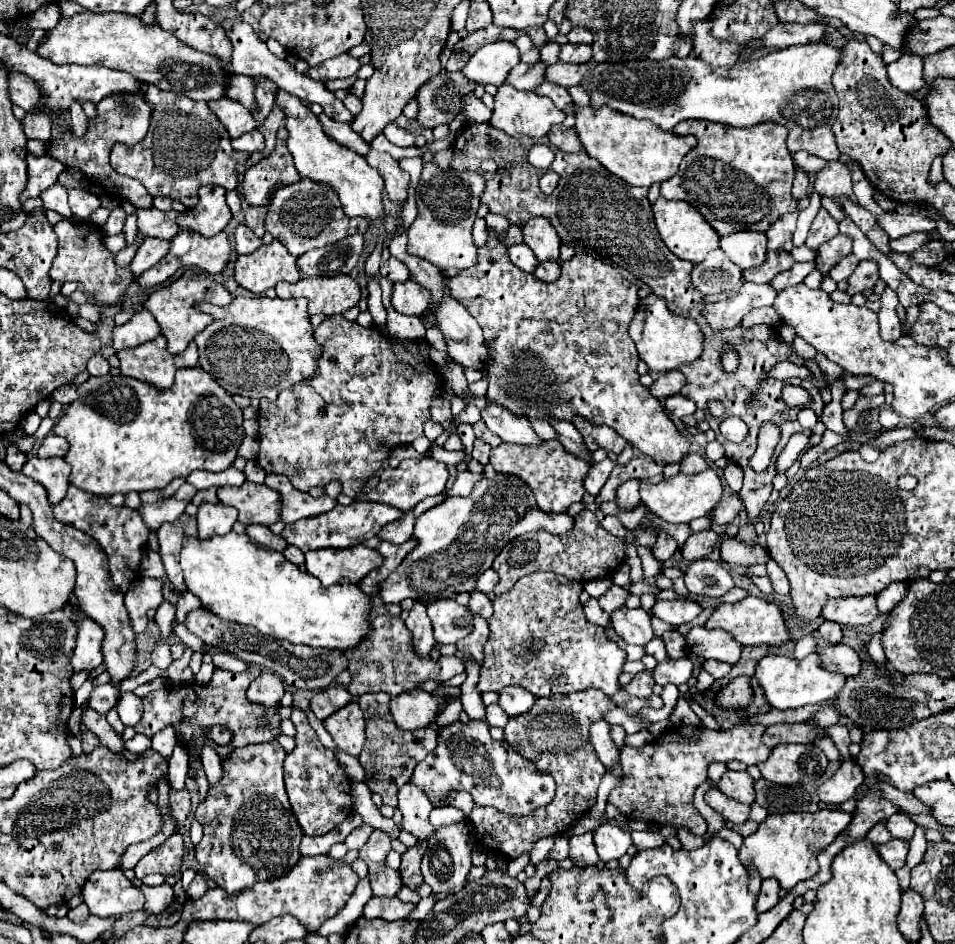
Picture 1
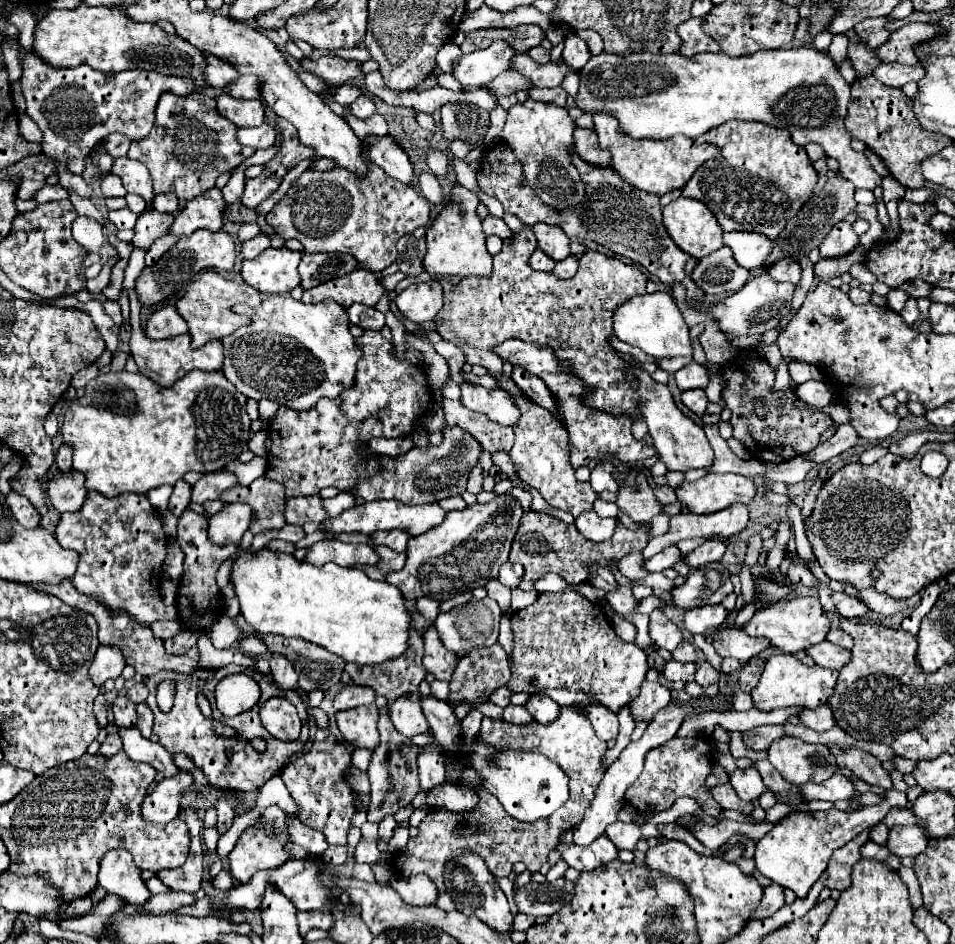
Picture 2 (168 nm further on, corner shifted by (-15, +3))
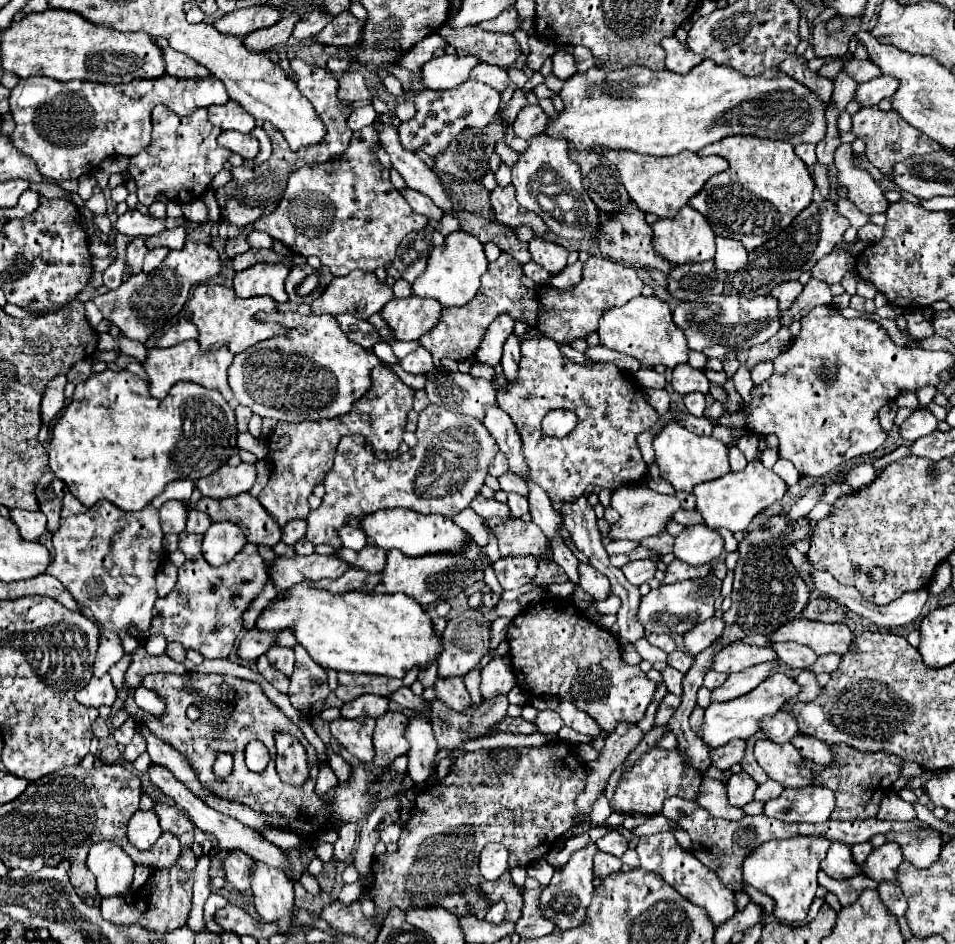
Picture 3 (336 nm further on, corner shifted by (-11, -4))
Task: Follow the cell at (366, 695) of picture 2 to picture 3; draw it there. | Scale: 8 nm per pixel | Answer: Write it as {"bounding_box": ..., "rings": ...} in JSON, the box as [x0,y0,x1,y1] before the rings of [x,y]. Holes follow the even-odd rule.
{"bounding_box":[339,694,389,718],"rings":[[[365,694],[365,696],[359,696],[359,698],[343,704],[339,710],[341,710],[343,718],[359,718],[359,716],[379,718],[387,712],[387,704],[389,704],[389,700],[383,696]]]}

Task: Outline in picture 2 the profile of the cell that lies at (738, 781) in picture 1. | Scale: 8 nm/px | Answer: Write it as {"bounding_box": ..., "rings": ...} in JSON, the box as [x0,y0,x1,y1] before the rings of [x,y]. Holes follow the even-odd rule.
{"bounding_box":[729,767,767,801],"rings":[[[749,767],[749,769],[735,769],[731,773],[731,779],[729,783],[733,785],[735,793],[743,799],[743,801],[755,801],[759,799],[759,795],[767,789],[761,781],[761,775],[755,767]]]}

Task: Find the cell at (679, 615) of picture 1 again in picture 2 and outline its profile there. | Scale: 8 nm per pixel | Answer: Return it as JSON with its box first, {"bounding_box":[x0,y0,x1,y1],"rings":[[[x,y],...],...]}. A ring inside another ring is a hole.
{"bounding_box":[685,605,727,635],"rings":[[[719,605],[697,607],[685,613],[685,627],[691,635],[703,635],[707,629],[719,627],[727,619],[727,609]]]}

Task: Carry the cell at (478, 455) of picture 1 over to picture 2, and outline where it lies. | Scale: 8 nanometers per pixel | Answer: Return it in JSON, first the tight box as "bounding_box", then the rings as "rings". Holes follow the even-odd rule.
{"bounding_box":[493,451,515,477],"rings":[[[497,451],[497,453],[493,455],[493,463],[495,463],[507,477],[513,477],[513,475],[515,475],[515,467],[513,467],[513,463],[511,463],[511,457],[509,457],[505,451]]]}

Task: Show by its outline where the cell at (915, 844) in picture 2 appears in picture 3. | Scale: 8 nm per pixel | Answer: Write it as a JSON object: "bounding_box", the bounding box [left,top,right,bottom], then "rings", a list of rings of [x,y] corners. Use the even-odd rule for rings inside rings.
{"bounding_box":[863,842,903,884],"rings":[[[885,842],[883,846],[875,848],[869,854],[869,858],[863,862],[863,870],[875,882],[887,880],[897,884],[895,870],[901,862],[903,862],[903,854],[899,854],[899,846],[895,846],[895,842]]]}

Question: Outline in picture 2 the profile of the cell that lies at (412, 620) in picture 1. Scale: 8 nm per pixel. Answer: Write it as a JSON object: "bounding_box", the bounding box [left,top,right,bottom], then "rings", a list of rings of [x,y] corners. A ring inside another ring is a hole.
{"bounding_box":[423,625,457,681],"rings":[[[433,625],[425,631],[425,657],[423,657],[423,665],[429,673],[435,675],[435,679],[439,681],[451,681],[453,671],[457,667],[457,653],[451,653],[443,647],[443,643],[439,643],[439,635],[435,633]]]}

